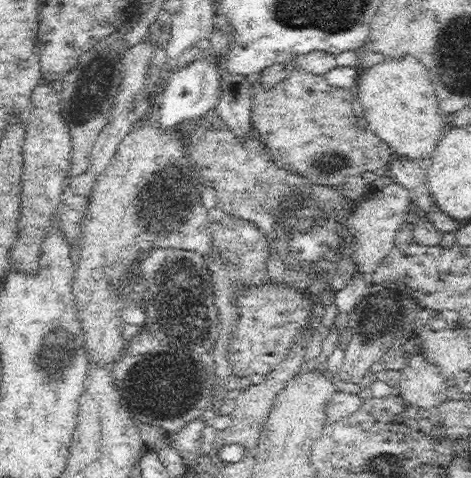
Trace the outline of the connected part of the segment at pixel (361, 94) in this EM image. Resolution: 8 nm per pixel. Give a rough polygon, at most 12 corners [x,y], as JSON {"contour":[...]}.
{"contour":[[414,57],[362,67],[355,90],[390,150],[431,160],[439,98]]}

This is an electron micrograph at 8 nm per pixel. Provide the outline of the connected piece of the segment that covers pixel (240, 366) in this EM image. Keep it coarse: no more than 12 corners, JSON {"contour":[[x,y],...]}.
{"contour":[[266,282],[242,291],[229,354],[239,378],[288,355],[310,305]]}

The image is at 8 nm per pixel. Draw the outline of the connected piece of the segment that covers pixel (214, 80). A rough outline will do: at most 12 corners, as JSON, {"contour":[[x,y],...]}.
{"contour":[[210,57],[180,64],[161,96],[159,121],[178,127],[216,107]]}

